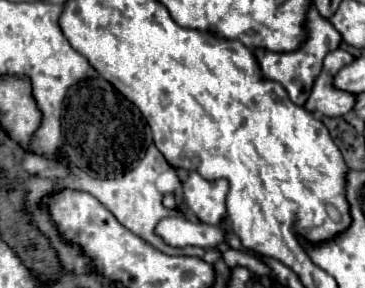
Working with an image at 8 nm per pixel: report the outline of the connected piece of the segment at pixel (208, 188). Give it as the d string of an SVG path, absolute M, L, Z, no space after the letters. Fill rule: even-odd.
M189 173L187 181L183 183L185 205L195 213L201 223L223 227L225 229L225 243L233 249L243 249L239 237L233 233L225 197L229 193L229 183L225 179L207 181L199 173Z

